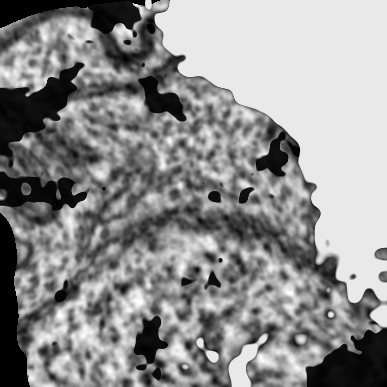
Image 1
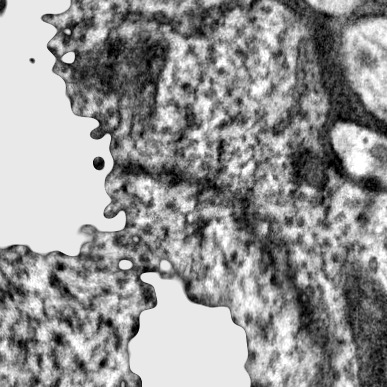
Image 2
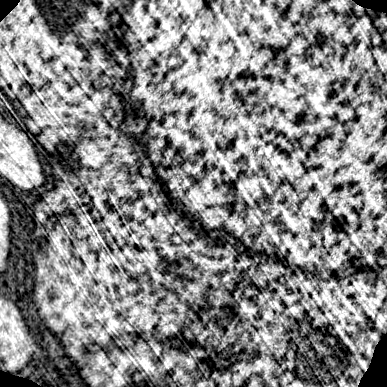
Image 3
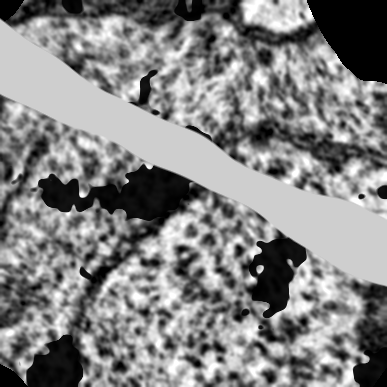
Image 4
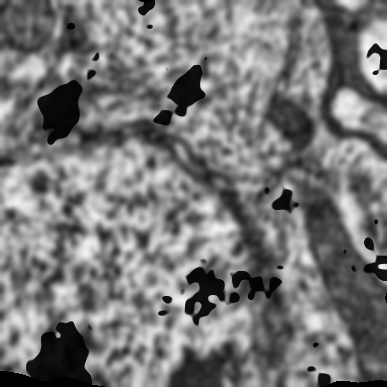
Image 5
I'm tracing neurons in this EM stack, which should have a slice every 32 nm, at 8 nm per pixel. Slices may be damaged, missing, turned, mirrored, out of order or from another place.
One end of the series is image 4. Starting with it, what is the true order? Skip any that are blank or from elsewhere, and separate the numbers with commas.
4, 3, 2, 1, 5

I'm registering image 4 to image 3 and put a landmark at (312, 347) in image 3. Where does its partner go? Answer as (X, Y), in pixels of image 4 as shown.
(9, 299)

